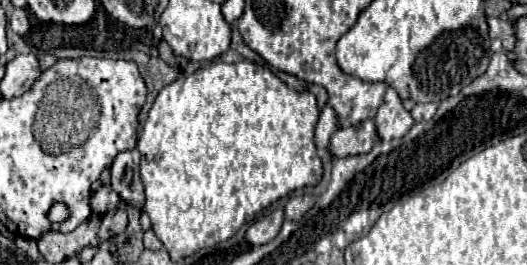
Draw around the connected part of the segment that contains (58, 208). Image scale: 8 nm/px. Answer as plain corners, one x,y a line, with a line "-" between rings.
64,203
54,204
48,214
50,221
60,223
65,221
69,216
69,210

